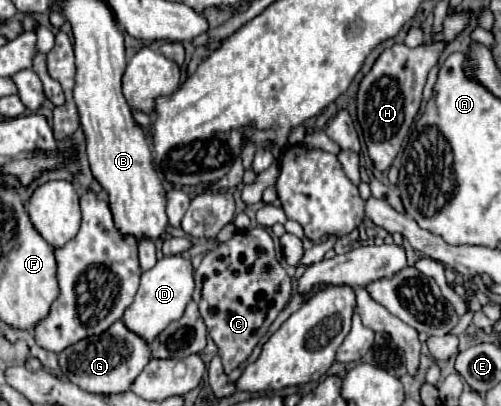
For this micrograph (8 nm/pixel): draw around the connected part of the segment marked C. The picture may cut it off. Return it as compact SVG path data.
M262 226L238 230L232 240L210 250L194 272L194 282L194 302L220 350L226 374L248 360L292 296L290 276L276 260L272 236Z

